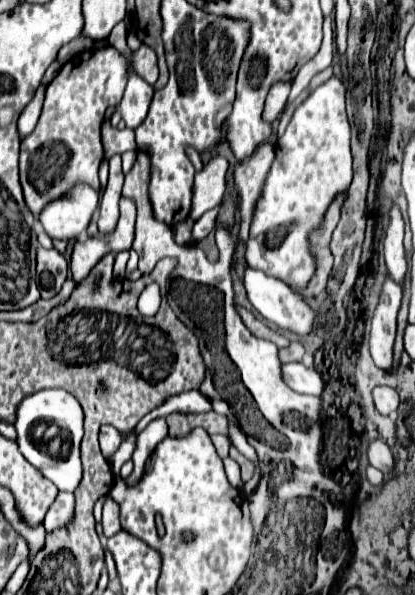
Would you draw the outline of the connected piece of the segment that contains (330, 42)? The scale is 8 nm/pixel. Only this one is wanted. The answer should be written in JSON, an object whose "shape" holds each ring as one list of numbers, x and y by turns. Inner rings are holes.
{"shape":[[327,16,325,24,323,24,323,42,321,42,321,48,317,52,317,72,325,70,331,64,331,60,333,60,333,46,335,46,333,18]]}

